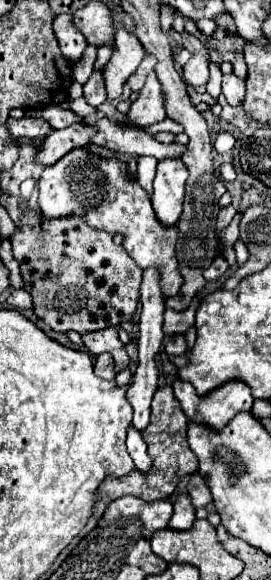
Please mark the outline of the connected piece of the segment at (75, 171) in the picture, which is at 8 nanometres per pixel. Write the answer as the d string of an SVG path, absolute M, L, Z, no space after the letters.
M72 149L60 161L46 167L40 181L38 207L42 217L82 217L88 225L106 229L108 233L120 233L124 237L122 245L130 257L142 267L154 267L160 273L160 289L164 297L174 297L184 277L178 269L176 243L180 239L178 225L162 225L156 221L156 213L150 203L150 195L136 177L130 175L128 163L120 159L106 159L90 153L88 149Z

